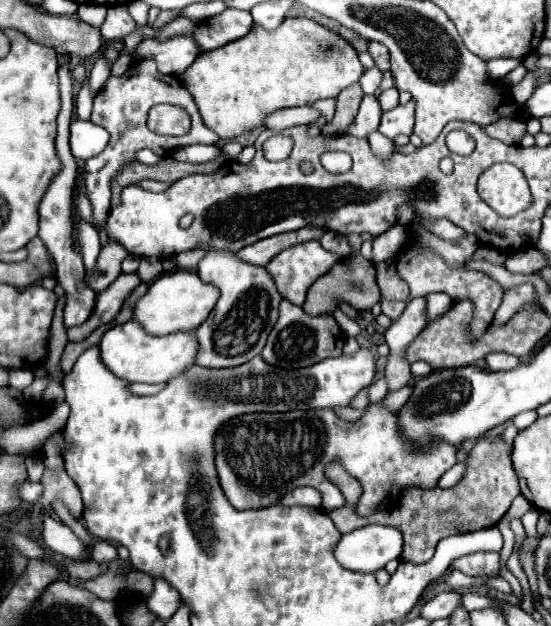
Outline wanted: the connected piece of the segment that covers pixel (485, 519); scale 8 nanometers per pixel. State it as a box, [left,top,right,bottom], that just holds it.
[325,438,519,564]

